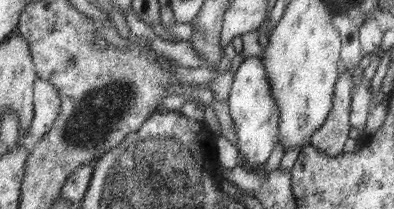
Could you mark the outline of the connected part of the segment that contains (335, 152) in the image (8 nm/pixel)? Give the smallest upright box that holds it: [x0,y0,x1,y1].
[309,72,354,158]

